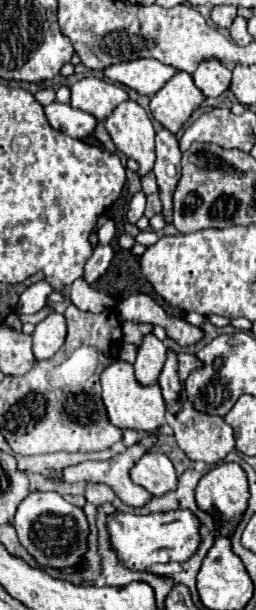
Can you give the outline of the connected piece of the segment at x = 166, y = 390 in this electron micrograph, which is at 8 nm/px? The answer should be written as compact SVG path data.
M171 348L167 350L167 360L165 360L165 366L159 374L157 384L163 390L167 410L171 414L177 414L181 410L181 402L177 402L177 394L181 392L181 380L179 380L179 374L177 374L177 352L171 350Z

